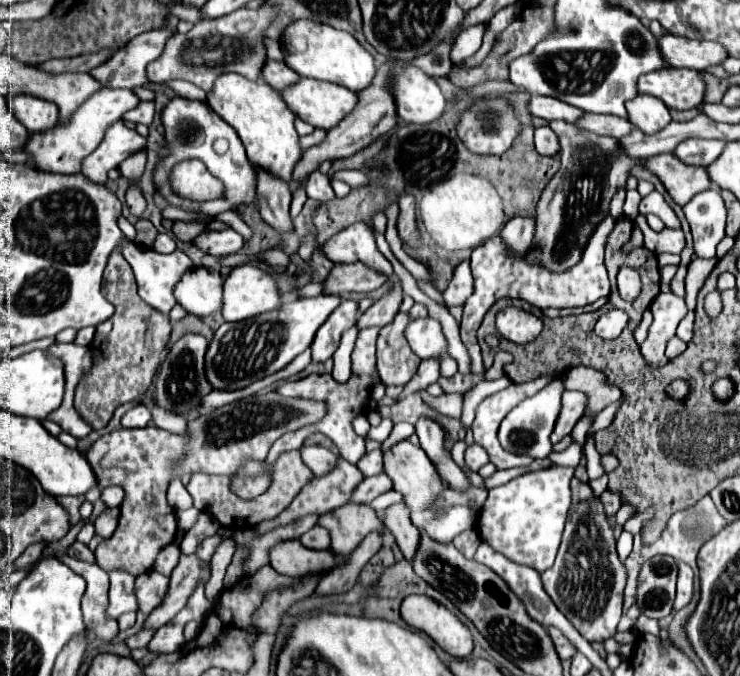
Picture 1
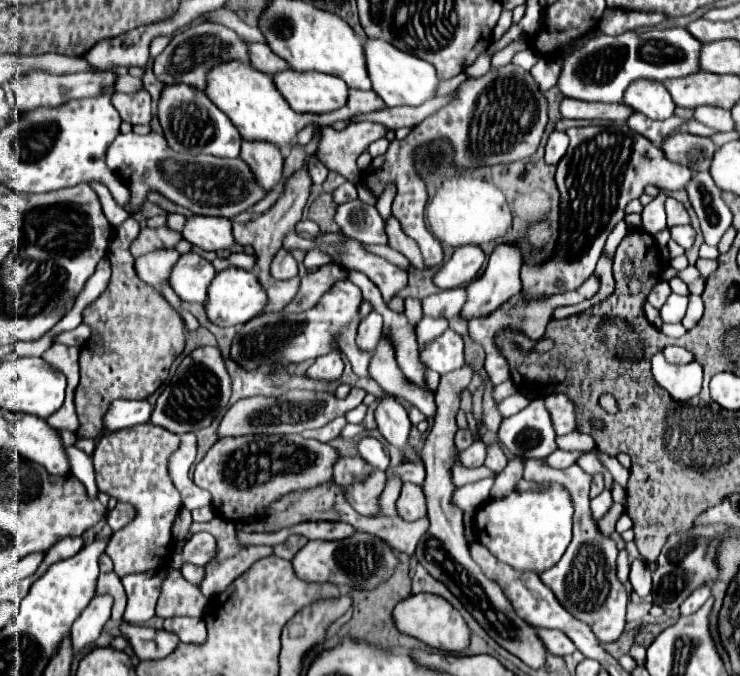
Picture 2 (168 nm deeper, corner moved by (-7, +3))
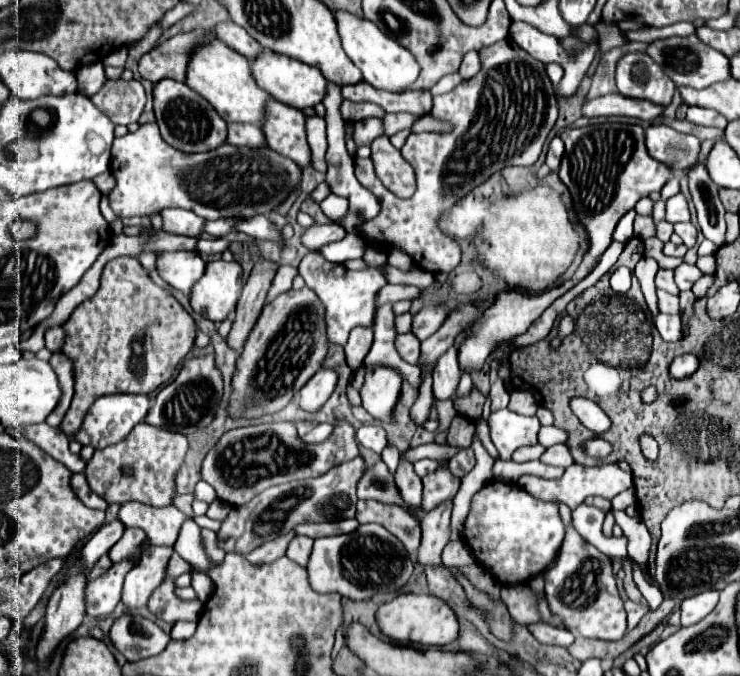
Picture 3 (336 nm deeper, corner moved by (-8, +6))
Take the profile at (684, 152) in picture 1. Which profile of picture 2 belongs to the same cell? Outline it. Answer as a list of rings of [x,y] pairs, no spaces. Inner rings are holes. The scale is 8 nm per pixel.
[[[674,134],[662,142],[662,150],[668,160],[688,166],[694,172],[710,170],[712,156],[716,152],[716,144],[710,138],[694,136],[694,134]]]

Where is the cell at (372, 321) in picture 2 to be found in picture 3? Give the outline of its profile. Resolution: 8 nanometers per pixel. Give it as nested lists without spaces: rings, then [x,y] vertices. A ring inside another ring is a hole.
[[[357,327],[351,331],[349,341],[345,345],[345,359],[351,371],[359,369],[363,365],[365,353],[369,353],[369,345],[373,343],[373,331],[365,327]]]

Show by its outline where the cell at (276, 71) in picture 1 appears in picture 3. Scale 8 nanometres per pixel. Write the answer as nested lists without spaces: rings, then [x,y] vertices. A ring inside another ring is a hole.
[[[233,21],[219,23],[219,25],[213,27],[213,31],[217,33],[217,39],[219,41],[223,41],[225,45],[229,45],[237,53],[245,55],[249,61],[253,61],[261,53],[261,49],[263,49],[253,37],[249,37],[249,33],[245,29],[241,29]]]

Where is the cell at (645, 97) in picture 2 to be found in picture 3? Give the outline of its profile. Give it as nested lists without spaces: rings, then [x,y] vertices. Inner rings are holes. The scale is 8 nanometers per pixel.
[[[633,51],[617,61],[617,89],[625,97],[647,99],[667,107],[671,103],[675,83],[665,77],[663,69],[643,51]]]

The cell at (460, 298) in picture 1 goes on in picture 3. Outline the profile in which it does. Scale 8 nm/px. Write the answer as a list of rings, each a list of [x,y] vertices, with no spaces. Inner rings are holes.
[[[429,305],[423,307],[411,323],[411,333],[419,339],[425,341],[425,337],[431,337],[435,333],[435,329],[439,329],[443,325],[447,317],[447,309],[443,305]]]

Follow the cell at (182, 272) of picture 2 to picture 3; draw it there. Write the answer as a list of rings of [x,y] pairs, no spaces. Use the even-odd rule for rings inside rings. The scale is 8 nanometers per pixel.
[[[163,251],[157,255],[157,273],[171,287],[189,293],[193,283],[201,277],[205,261],[195,251]]]

